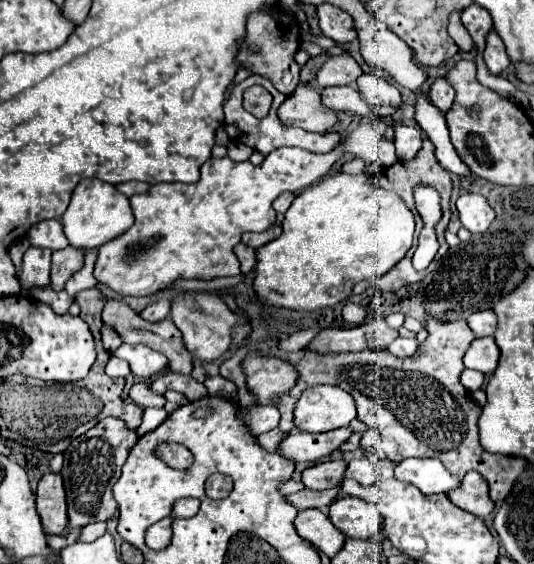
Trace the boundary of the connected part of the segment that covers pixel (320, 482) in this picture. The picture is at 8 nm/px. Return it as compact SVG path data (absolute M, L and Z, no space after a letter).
M330 460L316 466L310 466L302 472L302 482L310 490L326 490L336 488L344 480L346 462L344 460Z

